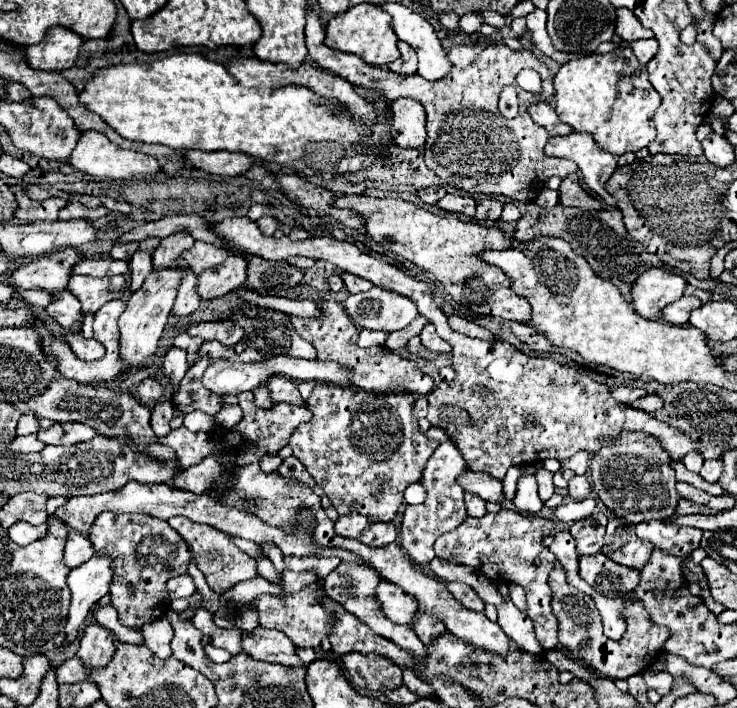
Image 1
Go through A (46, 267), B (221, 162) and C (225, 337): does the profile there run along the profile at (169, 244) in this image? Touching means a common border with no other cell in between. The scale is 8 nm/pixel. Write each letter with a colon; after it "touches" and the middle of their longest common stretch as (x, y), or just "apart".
A: apart
B: apart
C: apart

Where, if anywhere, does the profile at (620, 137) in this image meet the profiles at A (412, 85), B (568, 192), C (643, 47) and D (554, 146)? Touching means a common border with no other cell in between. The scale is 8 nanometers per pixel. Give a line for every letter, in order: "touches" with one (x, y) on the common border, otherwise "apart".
A: touches (553, 88)
B: apart
C: touches (637, 57)
D: touches (595, 142)

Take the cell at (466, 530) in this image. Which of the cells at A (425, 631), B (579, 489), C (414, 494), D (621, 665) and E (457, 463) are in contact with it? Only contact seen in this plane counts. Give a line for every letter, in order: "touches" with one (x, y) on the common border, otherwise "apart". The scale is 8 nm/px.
A: apart
B: apart
C: apart
D: touches (551, 605)
E: touches (444, 533)

